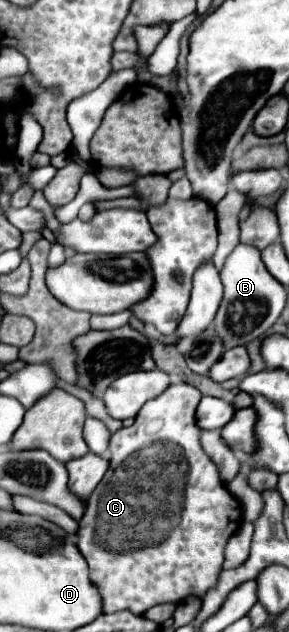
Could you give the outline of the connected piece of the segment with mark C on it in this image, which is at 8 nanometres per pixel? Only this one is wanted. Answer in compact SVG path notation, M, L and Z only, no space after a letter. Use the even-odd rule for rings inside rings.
M173 382L169 384L169 388L153 398L151 402L147 402L133 426L129 428L121 428L119 432L115 432L111 436L111 444L109 444L109 454L111 454L111 464L109 464L109 470L103 478L103 482L99 482L99 486L93 490L93 494L89 496L87 500L87 510L85 510L85 516L81 518L79 522L79 550L81 554L85 556L87 564L89 564L89 570L91 570L91 580L99 586L101 590L101 596L103 596L103 612L115 612L115 610L131 610L133 614L145 614L151 606L155 604L161 604L161 602L181 602L183 598L191 596L191 594L197 594L197 596L203 596L211 584L217 582L219 578L219 572L221 572L221 564L223 564L223 550L225 550L225 544L227 540L231 538L231 534L239 528L241 524L241 506L239 502L227 492L227 488L223 486L223 482L219 482L219 476L217 476L217 470L215 470L215 464L207 458L207 454L203 454L201 450L201 444L199 444L199 434L201 430L197 428L195 424L195 408L201 400L201 392L187 384L187 382ZM155 444L171 444L171 446L177 446L177 448L155 448Z

